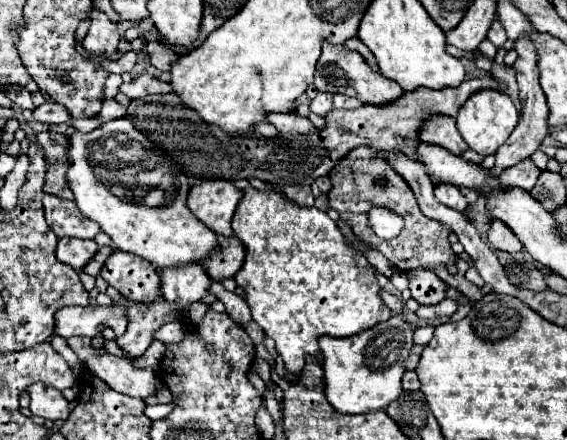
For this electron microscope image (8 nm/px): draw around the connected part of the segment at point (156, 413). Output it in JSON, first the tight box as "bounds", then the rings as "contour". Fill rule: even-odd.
{"bounds":[145,403,173,421],"contour":[[[167,403],[167,405],[155,405],[155,407],[145,405],[145,415],[149,415],[149,419],[155,421],[155,419],[161,419],[163,413],[169,413],[171,407],[173,407],[173,403]]]}

